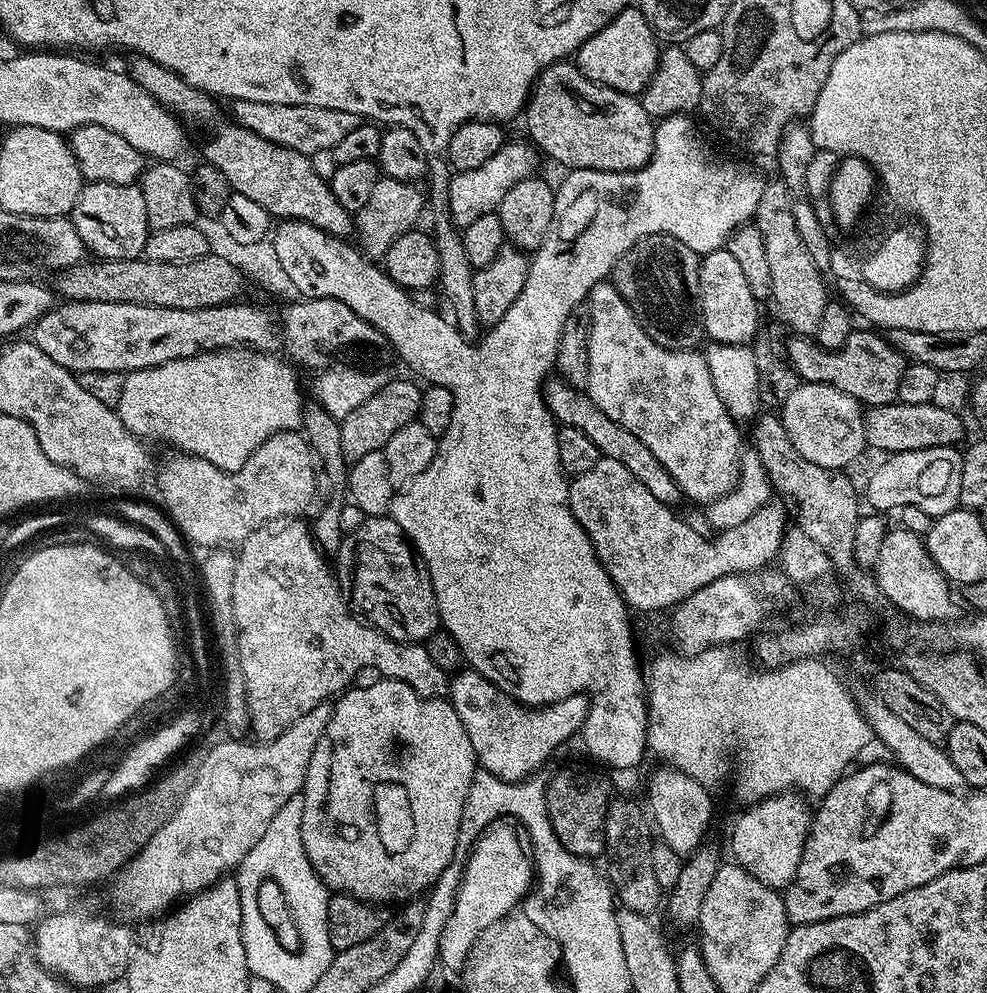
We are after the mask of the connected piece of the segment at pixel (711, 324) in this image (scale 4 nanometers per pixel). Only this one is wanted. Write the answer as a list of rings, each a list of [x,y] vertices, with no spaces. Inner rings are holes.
[[[727,247],[706,252],[700,256],[698,286],[700,287],[700,313],[704,319],[704,335],[709,341],[717,344],[748,344],[757,339],[756,327],[760,324],[761,305],[754,298],[754,294],[750,294],[750,285],[742,274],[740,263],[732,257]]]

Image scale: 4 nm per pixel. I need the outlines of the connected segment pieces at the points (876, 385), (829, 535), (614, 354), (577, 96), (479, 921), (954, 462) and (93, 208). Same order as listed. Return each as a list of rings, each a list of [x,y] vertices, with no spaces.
[[[852,331],[850,338],[846,338],[846,342],[841,348],[824,348],[821,344],[817,344],[815,339],[793,335],[791,337],[792,341],[788,344],[788,350],[786,348],[787,363],[801,381],[809,384],[834,386],[838,390],[853,396],[855,400],[860,401],[861,405],[877,408],[883,404],[897,403],[898,382],[902,382],[902,370],[904,369],[906,359],[894,346],[888,344],[887,339],[883,335],[879,336],[876,333],[879,331],[868,331],[872,332]]]
[[[779,415],[755,417],[752,428],[752,444],[756,456],[768,475],[768,481],[781,497],[796,503],[794,508],[795,523],[807,536],[814,538],[822,550],[830,558],[833,569],[843,574],[847,568],[855,569],[856,562],[856,527],[862,515],[860,504],[856,501],[856,488],[852,480],[840,470],[814,466],[814,462],[806,462],[794,446],[790,446],[790,438],[786,438],[786,430],[782,426]]]
[[[611,282],[595,284],[588,291],[586,315],[588,318],[588,353],[590,354],[590,374],[588,375],[586,395],[596,403],[596,408],[602,410],[602,414],[606,414],[606,418],[614,418],[614,422],[618,422],[618,426],[626,426],[626,430],[630,430],[630,434],[634,434],[634,438],[639,438],[648,447],[650,454],[654,454],[654,458],[658,458],[658,462],[662,462],[662,466],[666,466],[666,470],[670,470],[674,482],[678,482],[681,493],[687,499],[689,496],[696,504],[712,506],[726,494],[733,492],[736,484],[740,481],[742,447],[740,448],[740,432],[736,429],[739,427],[737,421],[733,420],[732,415],[726,410],[722,398],[718,398],[718,390],[714,390],[714,378],[710,378],[710,366],[706,362],[704,352],[690,348],[658,346],[658,342],[654,342],[654,338],[650,338],[650,334],[646,334],[646,330],[641,326],[640,317],[634,314],[634,310],[624,301],[622,294],[618,294],[618,290]]]
[[[572,62],[552,64],[539,76],[532,95],[528,97],[522,120],[528,123],[531,143],[541,153],[549,152],[558,163],[565,164],[568,170],[589,168],[603,172],[636,172],[652,160],[656,124],[653,117],[646,114],[639,99],[586,78]]]
[[[501,818],[488,824],[484,833],[476,839],[476,843],[465,862],[464,875],[460,880],[460,888],[457,890],[453,913],[447,919],[446,926],[442,929],[441,940],[438,942],[439,963],[444,964],[452,971],[450,972],[452,974],[461,973],[478,934],[482,930],[486,930],[486,926],[490,926],[490,922],[498,922],[498,918],[507,916],[509,912],[513,911],[519,905],[516,903],[527,894],[528,887],[533,887],[533,884],[532,853],[521,829],[508,818]]]
[[[955,447],[906,450],[885,455],[868,480],[869,509],[880,514],[902,506],[918,506],[930,517],[941,516],[960,504],[963,455]]]
[[[85,183],[74,202],[70,219],[85,249],[101,261],[137,259],[150,235],[146,204],[142,202],[142,190],[136,184]]]

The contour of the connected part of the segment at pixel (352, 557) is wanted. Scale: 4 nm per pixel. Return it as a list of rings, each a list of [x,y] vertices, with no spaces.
[[[391,515],[370,516],[361,521],[341,540],[336,564],[334,560],[340,592],[349,609],[382,634],[400,644],[424,644],[441,627],[428,568]]]

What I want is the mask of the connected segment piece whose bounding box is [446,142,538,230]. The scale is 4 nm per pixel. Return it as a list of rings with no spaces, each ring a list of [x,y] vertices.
[[[506,142],[498,150],[498,154],[491,156],[482,166],[477,166],[474,170],[456,172],[453,180],[446,185],[450,214],[456,227],[462,230],[470,226],[474,218],[482,218],[482,214],[496,212],[510,186],[537,175],[536,156],[538,157],[537,149],[531,143]]]

